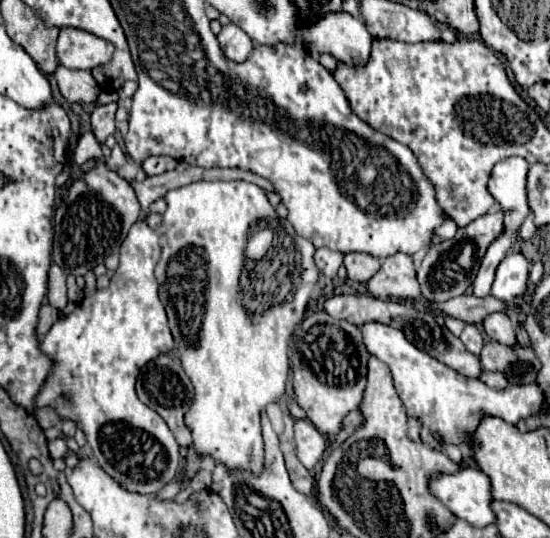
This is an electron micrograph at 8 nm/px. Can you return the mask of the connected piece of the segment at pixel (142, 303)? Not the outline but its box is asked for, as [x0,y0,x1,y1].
[33,221,181,495]

